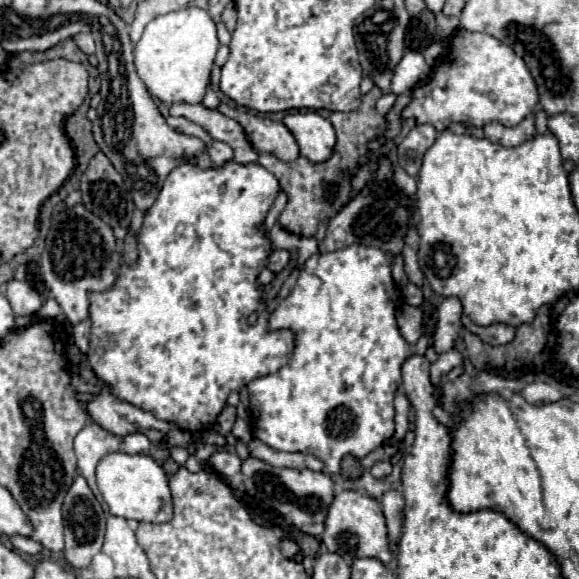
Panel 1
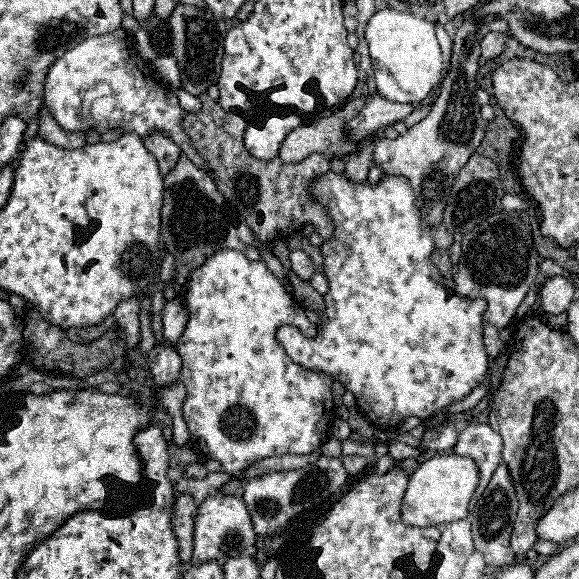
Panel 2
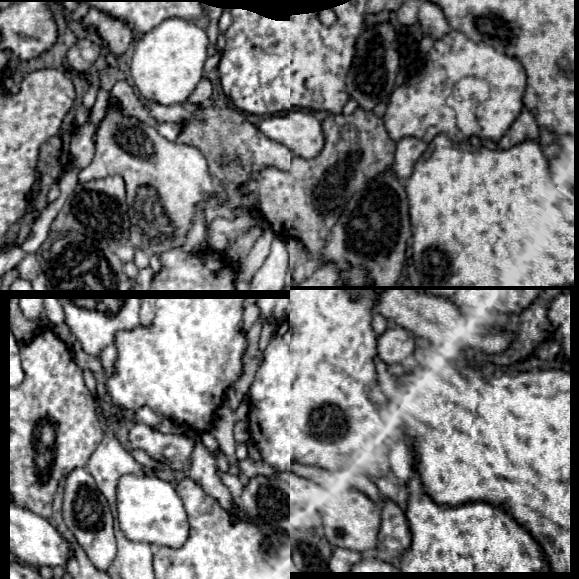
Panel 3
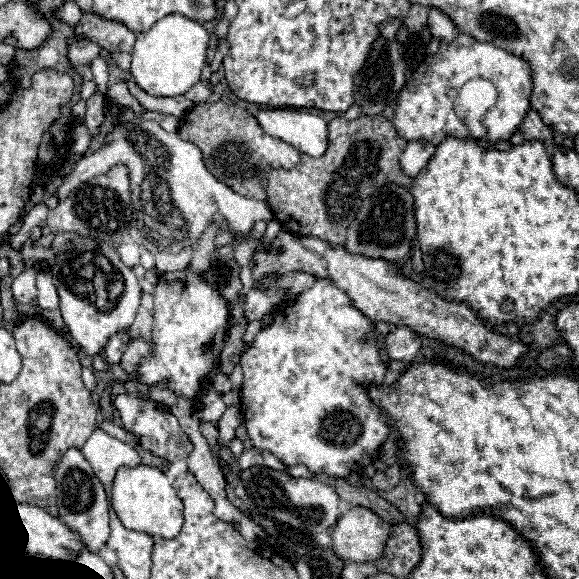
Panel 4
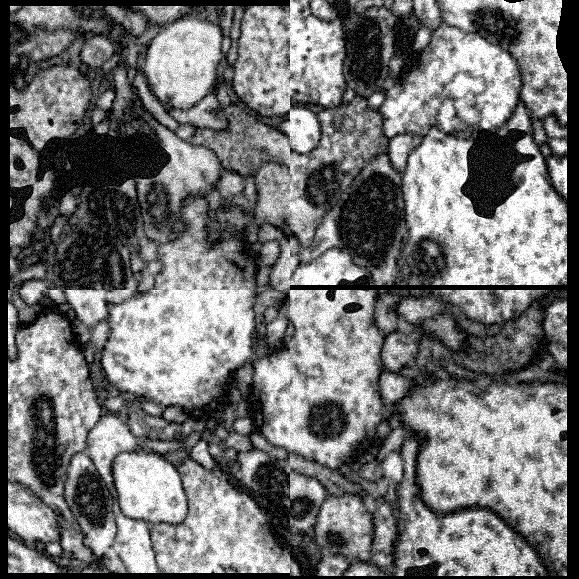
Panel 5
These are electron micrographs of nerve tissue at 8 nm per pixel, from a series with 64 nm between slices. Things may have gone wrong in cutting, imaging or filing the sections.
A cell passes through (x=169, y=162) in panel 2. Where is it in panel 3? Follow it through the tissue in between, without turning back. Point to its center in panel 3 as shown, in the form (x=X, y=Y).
(x=409, y=150)

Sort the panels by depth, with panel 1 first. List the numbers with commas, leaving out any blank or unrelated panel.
1, 2, 5, 3, 4

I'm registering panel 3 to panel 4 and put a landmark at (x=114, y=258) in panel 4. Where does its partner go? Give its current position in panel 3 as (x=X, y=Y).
(x=111, y=264)

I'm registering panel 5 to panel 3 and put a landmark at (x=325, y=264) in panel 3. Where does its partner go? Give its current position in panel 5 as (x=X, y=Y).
(x=320, y=259)

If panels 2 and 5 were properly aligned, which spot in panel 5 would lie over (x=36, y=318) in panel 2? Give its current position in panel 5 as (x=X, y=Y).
(x=529, y=314)

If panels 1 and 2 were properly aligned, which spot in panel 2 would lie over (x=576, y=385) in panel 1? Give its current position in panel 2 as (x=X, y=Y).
(x=2, y=385)

